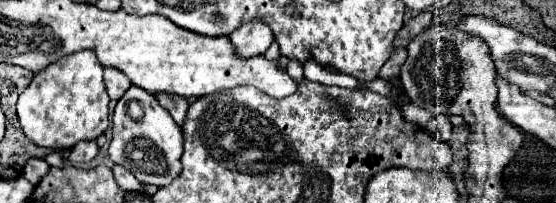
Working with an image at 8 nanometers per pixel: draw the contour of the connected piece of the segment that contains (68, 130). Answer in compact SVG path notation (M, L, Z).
M76 52L34 74L30 86L18 98L18 122L24 136L44 148L72 148L80 140L94 140L108 128L108 94L102 80L102 64L94 52Z

